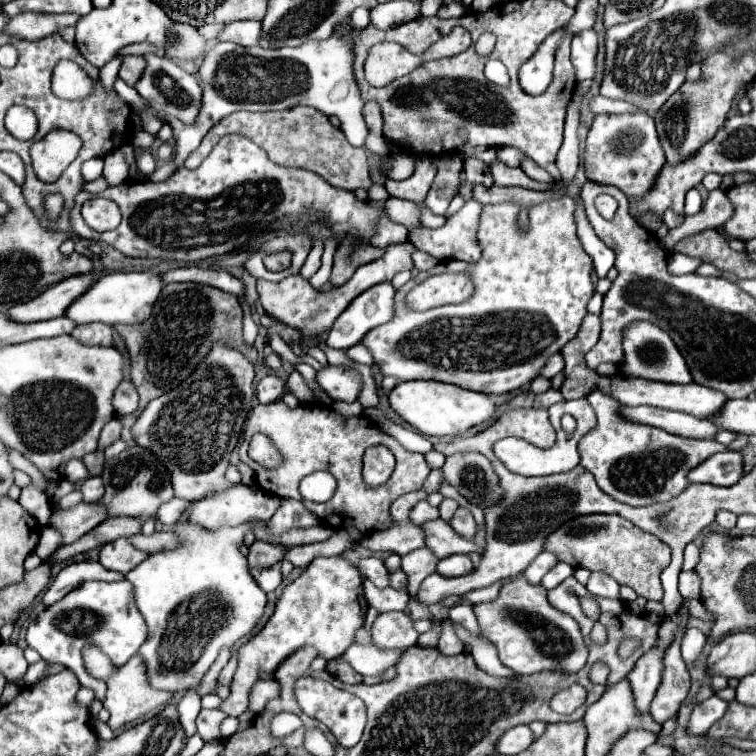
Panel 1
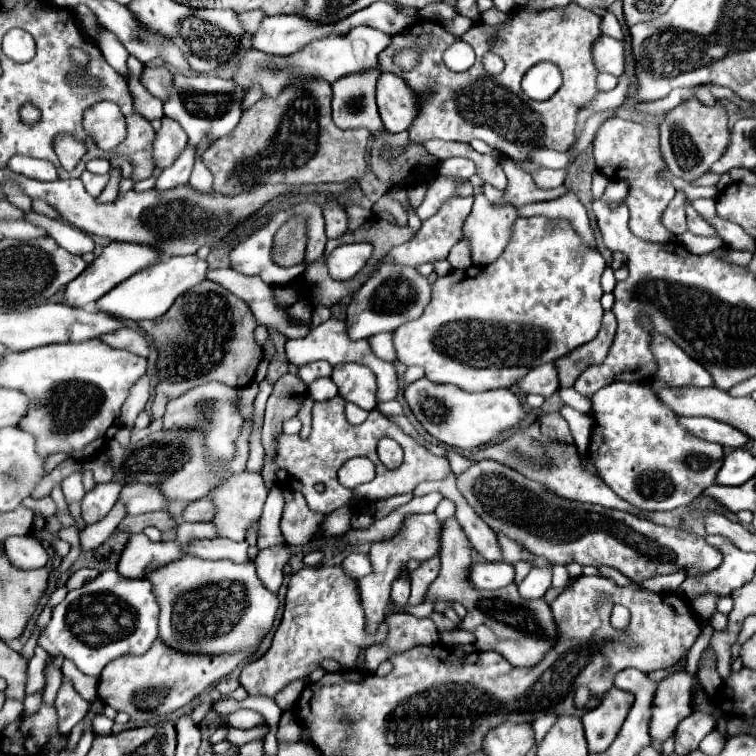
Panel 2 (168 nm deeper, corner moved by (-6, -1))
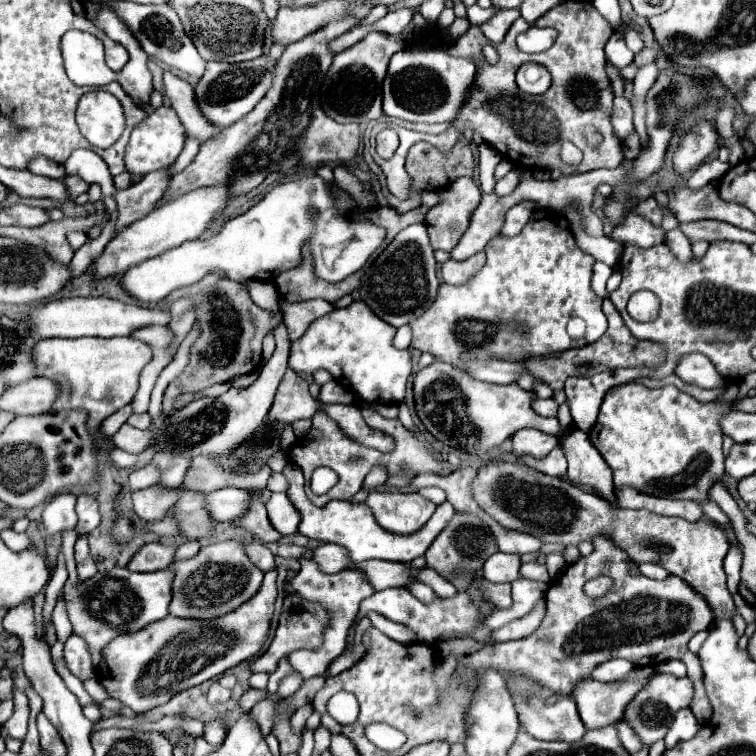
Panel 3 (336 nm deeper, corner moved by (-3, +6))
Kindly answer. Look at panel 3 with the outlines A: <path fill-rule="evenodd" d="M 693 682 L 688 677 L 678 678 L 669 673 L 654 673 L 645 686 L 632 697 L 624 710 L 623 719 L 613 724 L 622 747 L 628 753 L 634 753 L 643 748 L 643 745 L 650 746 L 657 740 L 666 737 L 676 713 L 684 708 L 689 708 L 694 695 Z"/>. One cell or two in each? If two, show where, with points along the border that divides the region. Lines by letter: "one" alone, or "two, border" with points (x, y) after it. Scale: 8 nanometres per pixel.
A: two, border (623, 718), (633, 732), (642, 745)

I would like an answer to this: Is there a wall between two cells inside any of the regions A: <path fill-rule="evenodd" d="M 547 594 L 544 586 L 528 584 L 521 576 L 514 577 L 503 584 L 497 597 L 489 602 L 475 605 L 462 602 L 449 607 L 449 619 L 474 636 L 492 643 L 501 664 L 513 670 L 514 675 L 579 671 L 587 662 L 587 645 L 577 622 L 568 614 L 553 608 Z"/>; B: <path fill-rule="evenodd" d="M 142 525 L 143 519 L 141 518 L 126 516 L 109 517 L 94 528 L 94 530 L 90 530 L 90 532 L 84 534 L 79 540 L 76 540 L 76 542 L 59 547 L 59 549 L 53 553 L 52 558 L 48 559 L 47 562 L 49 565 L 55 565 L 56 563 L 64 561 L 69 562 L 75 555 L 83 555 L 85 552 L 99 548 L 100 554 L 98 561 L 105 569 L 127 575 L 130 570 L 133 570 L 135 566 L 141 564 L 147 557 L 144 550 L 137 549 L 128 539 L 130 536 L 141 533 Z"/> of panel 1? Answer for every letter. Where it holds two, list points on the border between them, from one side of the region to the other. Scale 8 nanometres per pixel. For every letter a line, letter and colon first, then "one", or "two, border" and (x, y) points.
A: two, border (472, 605), (472, 612), (477, 622), (479, 636)
B: two, border (127, 537), (117, 537), (104, 543), (99, 548)

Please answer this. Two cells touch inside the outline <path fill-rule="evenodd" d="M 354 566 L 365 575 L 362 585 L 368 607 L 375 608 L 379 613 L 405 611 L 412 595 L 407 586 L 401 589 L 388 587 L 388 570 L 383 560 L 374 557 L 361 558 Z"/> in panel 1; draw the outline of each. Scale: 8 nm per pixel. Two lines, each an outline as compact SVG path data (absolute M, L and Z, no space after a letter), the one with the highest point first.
M374 557L361 558L354 566L359 569L359 572L365 575L365 579L369 579L375 586L381 589L388 587L388 570L383 560Z
M363 579L362 585L368 607L375 608L379 613L405 611L409 600L412 598L407 586L401 589L391 587L381 589L370 582L369 579Z

